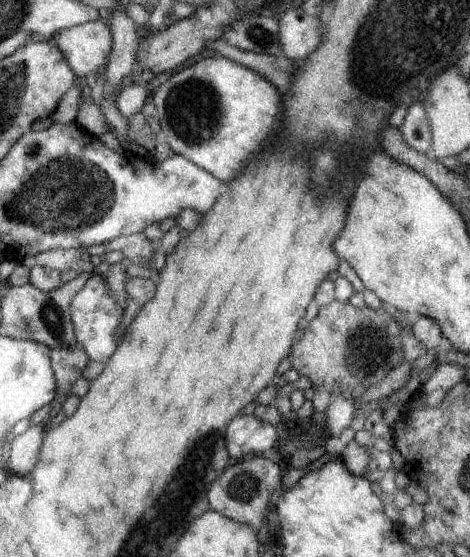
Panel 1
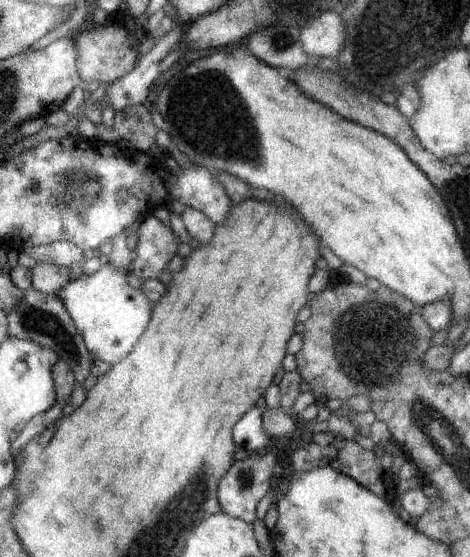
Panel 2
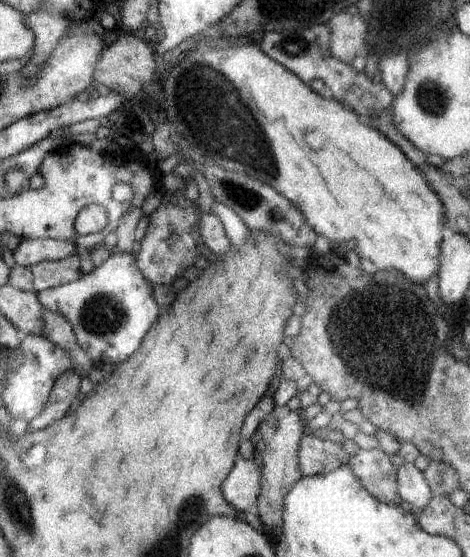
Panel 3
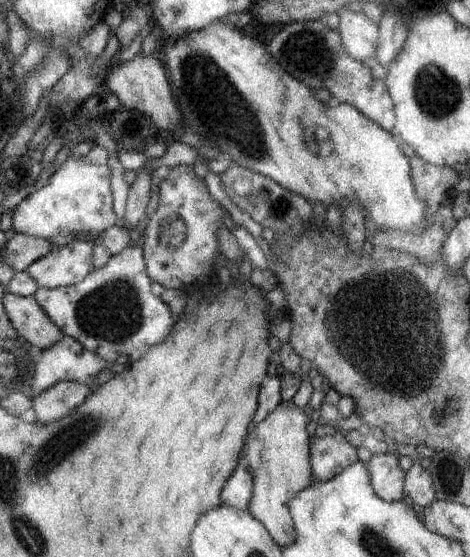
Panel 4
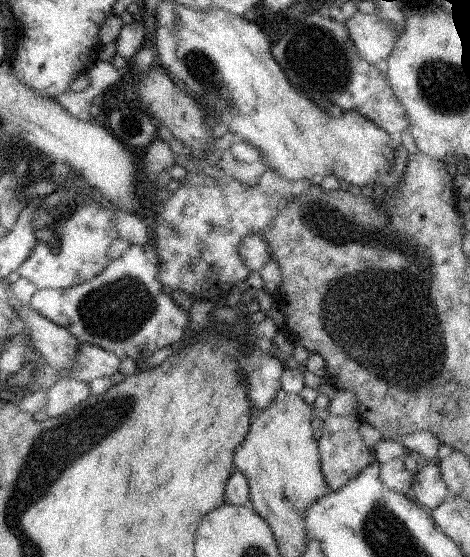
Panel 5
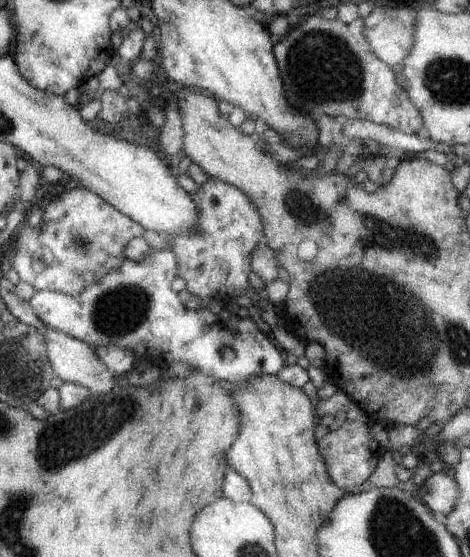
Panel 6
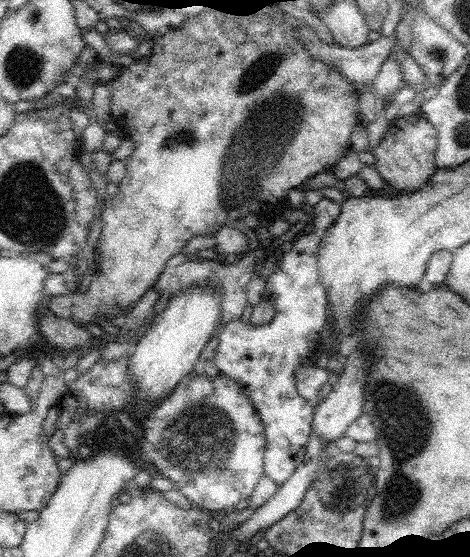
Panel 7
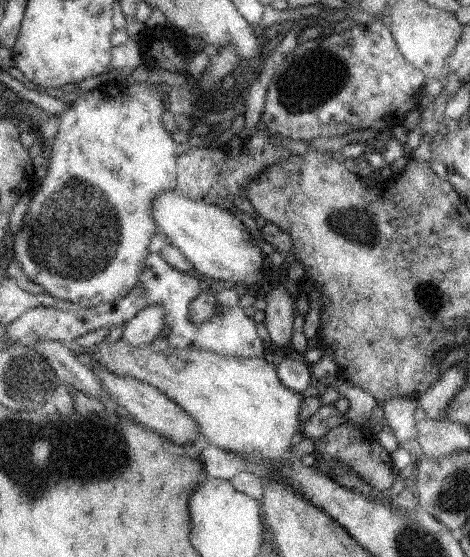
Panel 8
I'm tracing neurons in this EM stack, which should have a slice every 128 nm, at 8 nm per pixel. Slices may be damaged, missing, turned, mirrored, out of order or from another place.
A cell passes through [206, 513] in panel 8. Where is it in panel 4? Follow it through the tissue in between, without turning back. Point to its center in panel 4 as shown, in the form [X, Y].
[231, 553]

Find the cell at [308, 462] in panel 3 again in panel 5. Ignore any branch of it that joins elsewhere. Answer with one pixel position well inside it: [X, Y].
[342, 456]

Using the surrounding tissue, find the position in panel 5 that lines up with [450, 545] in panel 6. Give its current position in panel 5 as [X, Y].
[450, 545]

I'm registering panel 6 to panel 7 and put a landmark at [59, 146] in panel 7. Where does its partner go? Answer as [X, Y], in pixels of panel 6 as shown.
[377, 110]

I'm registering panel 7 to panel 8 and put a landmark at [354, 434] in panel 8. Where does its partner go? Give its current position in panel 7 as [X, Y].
[383, 151]

